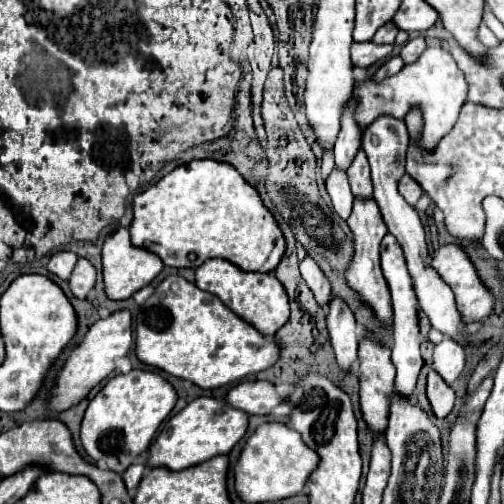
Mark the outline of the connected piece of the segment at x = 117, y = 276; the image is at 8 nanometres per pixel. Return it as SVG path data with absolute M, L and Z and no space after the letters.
M119 227L113 235L105 239L103 245L103 277L105 277L105 293L109 299L127 299L141 287L149 285L161 271L165 263L157 257L151 255L147 249L135 247L129 237L127 227Z

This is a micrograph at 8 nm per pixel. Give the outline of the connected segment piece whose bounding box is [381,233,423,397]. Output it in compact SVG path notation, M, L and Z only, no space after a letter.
M387 233L381 241L381 267L383 267L383 275L385 275L389 289L391 289L393 315L395 315L395 333L393 333L393 345L391 345L391 361L397 367L395 389L397 389L397 393L405 393L409 397L415 389L417 375L423 365L423 359L419 355L421 335L419 335L419 325L417 325L417 297L415 297L411 277L405 267L405 257L403 257L401 245L397 243L397 239L391 233Z

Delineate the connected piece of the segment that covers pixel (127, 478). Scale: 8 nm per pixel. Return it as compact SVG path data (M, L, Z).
M135 463L135 465L131 465L131 467L123 473L123 481L125 481L127 491L129 491L131 497L133 497L135 491L137 491L137 485L139 485L139 481L141 481L141 477L143 477L143 471L145 471L145 465L143 465L143 463Z

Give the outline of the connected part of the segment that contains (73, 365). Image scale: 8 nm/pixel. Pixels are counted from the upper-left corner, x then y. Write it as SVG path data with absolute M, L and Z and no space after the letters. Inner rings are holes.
M119 309L111 313L107 319L99 319L95 325L91 325L85 339L71 351L71 355L65 361L63 371L57 377L57 385L53 387L51 397L51 409L53 411L65 411L71 405L79 403L89 389L93 389L97 383L101 383L113 369L115 361L119 357L125 357L133 345L133 329L131 329L131 311Z

